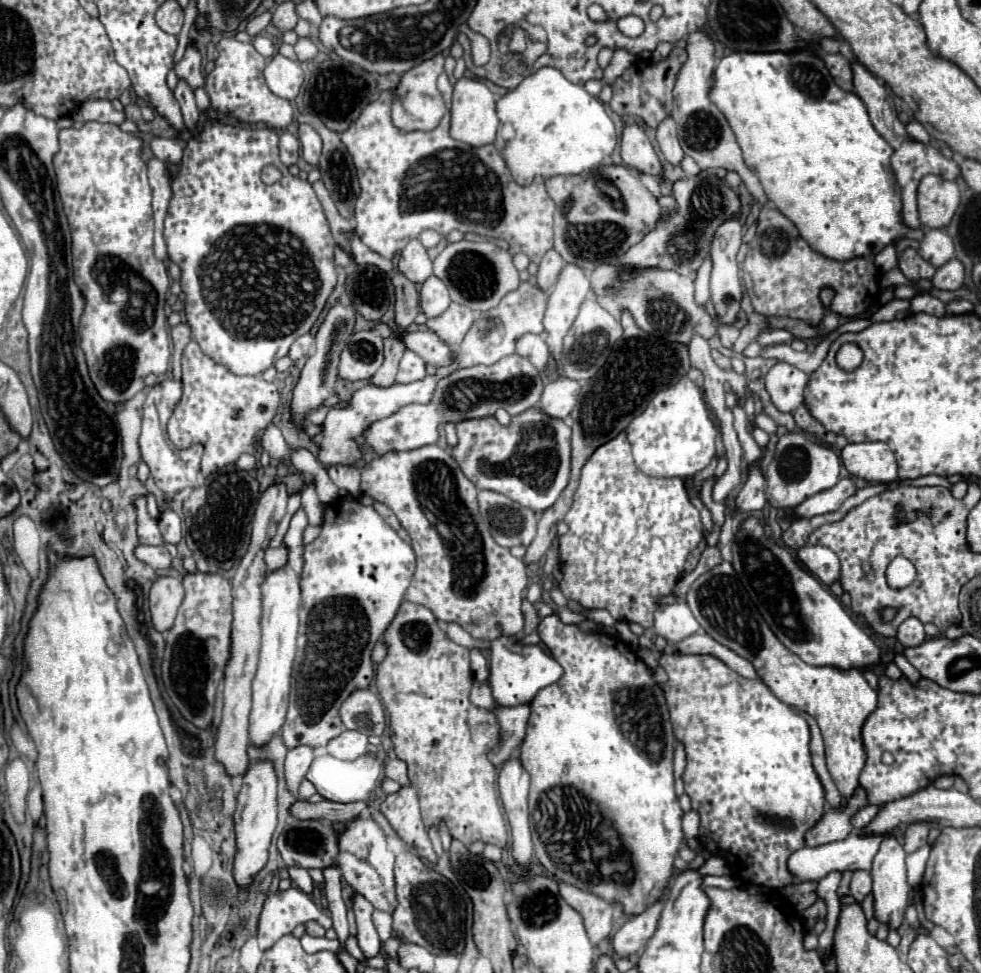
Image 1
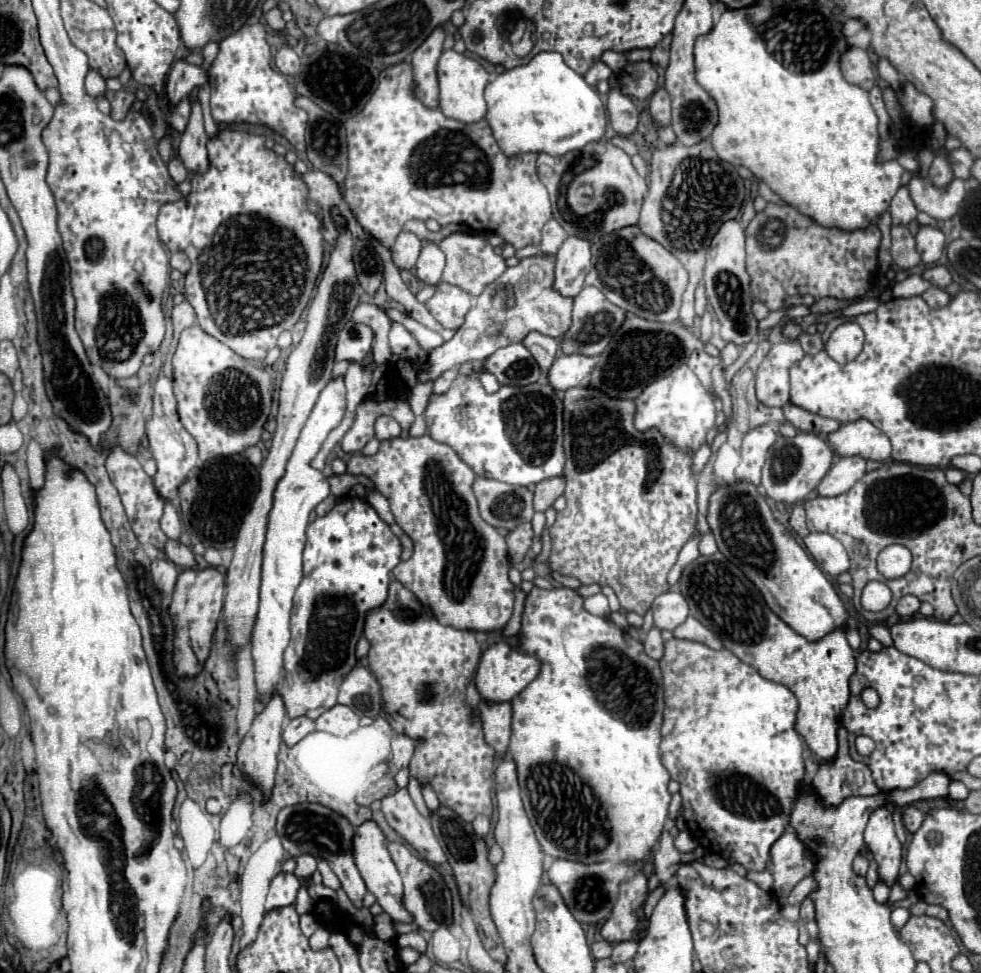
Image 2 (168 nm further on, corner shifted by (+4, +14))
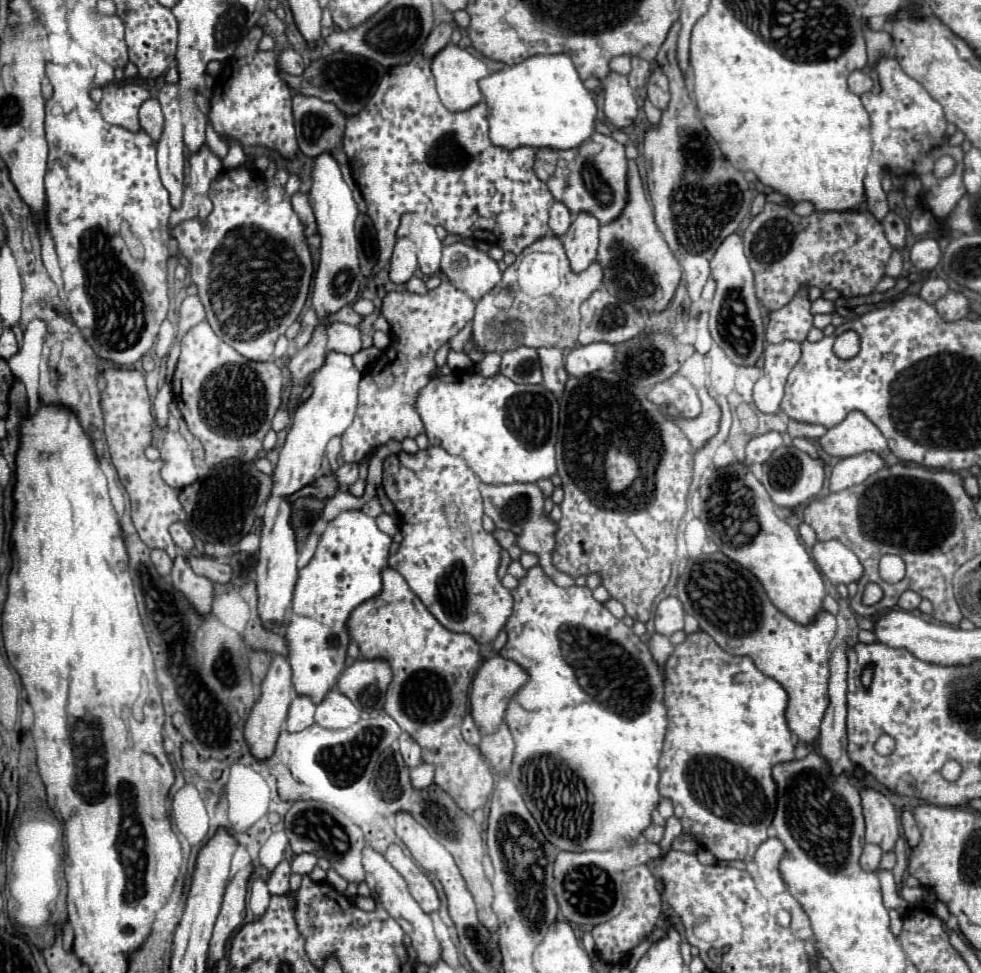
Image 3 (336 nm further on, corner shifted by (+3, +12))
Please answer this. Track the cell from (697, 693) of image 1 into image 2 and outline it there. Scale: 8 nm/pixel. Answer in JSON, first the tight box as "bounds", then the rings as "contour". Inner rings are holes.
{"bounds":[661,638,805,870],"contour":[[[673,638],[665,642],[661,672],[665,688],[661,760],[671,778],[681,784],[683,814],[691,836],[729,864],[737,862],[749,870],[761,870],[769,862],[771,846],[789,826],[793,804],[805,780],[803,740],[795,730],[797,698],[783,684],[765,680],[731,650],[711,650],[689,640]]]}

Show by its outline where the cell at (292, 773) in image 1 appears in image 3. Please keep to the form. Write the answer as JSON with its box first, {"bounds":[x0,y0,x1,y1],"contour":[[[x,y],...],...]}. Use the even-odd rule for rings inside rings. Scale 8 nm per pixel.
{"bounds":[286,696,316,732],"contour":[[[296,696],[290,704],[288,718],[286,718],[286,730],[288,732],[300,732],[314,724],[314,710],[316,704],[310,700],[310,696]]]}

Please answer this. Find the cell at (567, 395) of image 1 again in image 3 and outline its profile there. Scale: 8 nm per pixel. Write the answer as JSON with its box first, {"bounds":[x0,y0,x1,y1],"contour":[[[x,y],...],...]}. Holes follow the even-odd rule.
{"bounds":[566,342,618,378],"contour":[[[592,342],[588,346],[580,346],[568,352],[566,370],[570,376],[582,378],[582,374],[592,374],[594,370],[604,370],[614,364],[618,352],[618,344],[608,342]]]}

